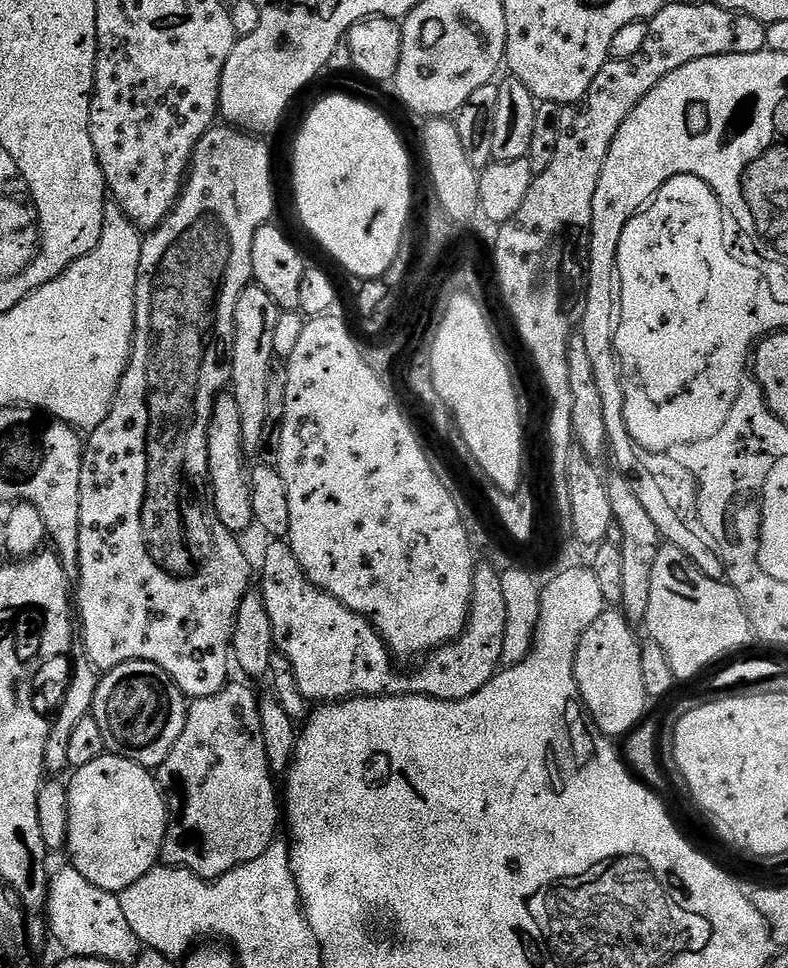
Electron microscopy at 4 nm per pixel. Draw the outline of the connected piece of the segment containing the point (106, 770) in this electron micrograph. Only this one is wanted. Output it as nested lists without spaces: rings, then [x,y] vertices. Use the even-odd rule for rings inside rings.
[[[105,754],[94,758],[94,762],[75,769],[71,773],[72,780],[67,781],[68,785],[68,809],[70,810],[70,826],[68,827],[68,847],[66,856],[69,856],[71,867],[78,870],[78,874],[82,874],[82,878],[86,878],[86,882],[90,882],[94,886],[98,886],[107,892],[121,893],[125,892],[130,886],[134,886],[134,882],[138,882],[138,878],[142,878],[142,874],[146,874],[151,868],[157,867],[160,860],[160,851],[164,845],[166,838],[166,830],[168,829],[168,801],[164,792],[160,788],[160,781],[149,769],[142,767],[138,762],[130,762],[121,756]]]

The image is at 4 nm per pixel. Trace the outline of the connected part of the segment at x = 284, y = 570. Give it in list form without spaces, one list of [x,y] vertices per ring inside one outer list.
[[[272,542],[268,549],[264,552],[264,565],[258,568],[258,588],[264,593],[264,601],[266,602],[266,614],[270,614],[270,626],[274,630],[274,638],[276,639],[276,648],[279,655],[284,656],[292,667],[294,678],[298,682],[298,690],[302,690],[302,694],[310,702],[339,702],[354,696],[432,696],[436,700],[461,700],[462,698],[470,698],[470,694],[474,694],[478,690],[482,690],[482,686],[486,686],[486,682],[490,682],[501,667],[500,659],[502,658],[502,642],[506,634],[506,598],[502,595],[502,582],[500,581],[500,572],[492,569],[490,565],[479,565],[474,574],[474,582],[472,583],[472,605],[468,611],[468,626],[464,633],[453,640],[450,644],[444,644],[441,648],[436,649],[423,661],[424,664],[417,670],[413,676],[399,676],[392,669],[394,657],[388,650],[388,645],[384,643],[383,636],[373,628],[366,616],[360,616],[354,610],[350,610],[342,602],[338,602],[328,592],[323,592],[321,588],[311,584],[304,571],[300,568],[300,563],[294,558],[292,546],[287,542]]]

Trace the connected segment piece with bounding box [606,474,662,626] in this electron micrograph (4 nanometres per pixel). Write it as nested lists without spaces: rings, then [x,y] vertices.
[[[623,474],[615,475],[609,475],[606,483],[610,494],[612,519],[618,521],[623,533],[622,544],[619,546],[623,561],[622,600],[619,607],[629,624],[640,626],[644,624],[646,610],[650,606],[650,577],[654,571],[654,562],[658,558],[658,550],[662,546],[662,537],[658,526],[654,526],[654,518],[650,518],[646,506],[642,506],[638,494],[634,494],[632,481]]]

